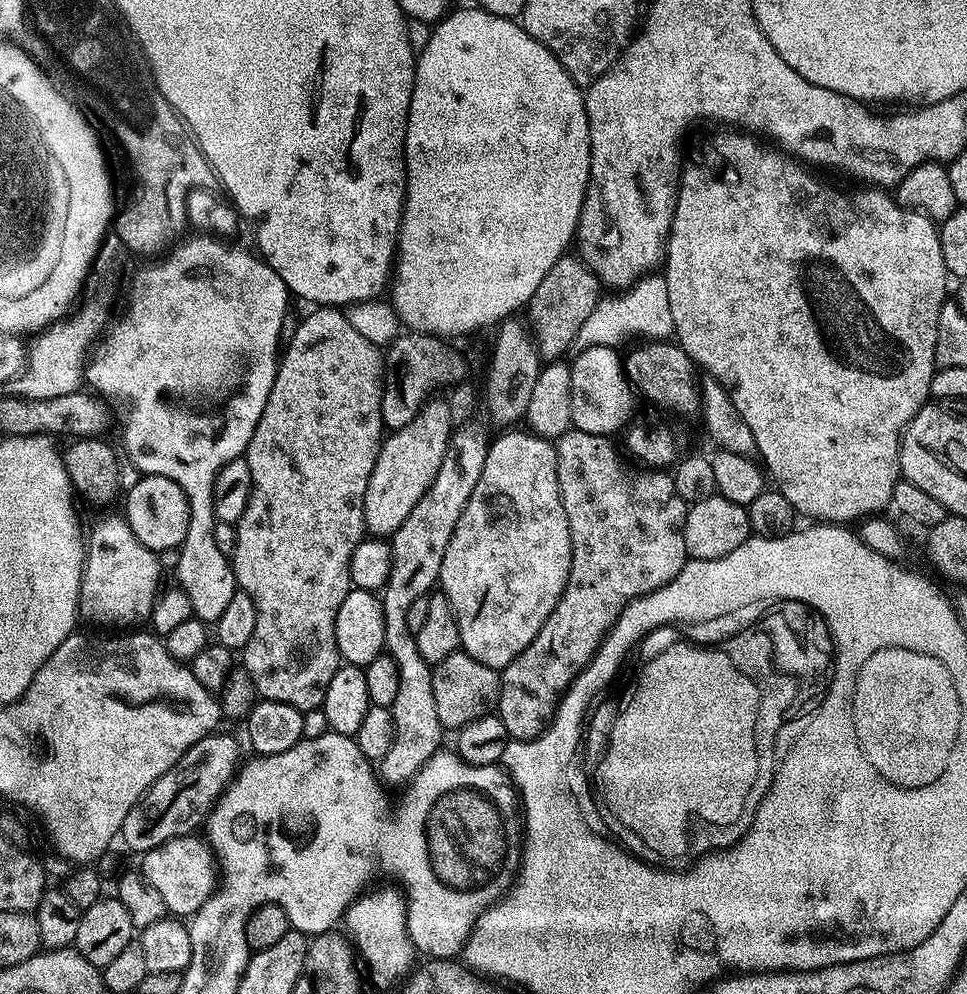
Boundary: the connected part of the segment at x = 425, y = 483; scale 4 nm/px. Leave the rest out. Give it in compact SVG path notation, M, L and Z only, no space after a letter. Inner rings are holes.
M432 398L411 422L395 429L381 443L378 462L374 462L374 474L370 474L370 486L366 486L364 499L364 527L373 537L391 537L398 526L406 522L406 514L418 506L418 498L422 498L434 482L434 474L438 474L438 466L442 466L442 458L446 458L448 438L453 431L447 399Z

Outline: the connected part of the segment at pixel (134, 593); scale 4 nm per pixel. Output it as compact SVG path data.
M127 519L104 520L97 526L86 540L86 555L84 557L84 577L80 583L80 611L92 624L101 624L104 630L128 630L149 619L156 598L162 591L160 575L162 569L157 553L150 551L130 530Z

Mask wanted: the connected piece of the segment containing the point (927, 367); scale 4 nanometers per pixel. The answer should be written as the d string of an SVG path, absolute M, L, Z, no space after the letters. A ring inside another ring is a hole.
M724 130L721 136L716 136L713 140L705 142L701 148L696 148L692 152L692 157L685 159L680 173L680 182L676 190L676 209L672 219L672 229L668 235L666 245L666 259L662 264L662 275L666 282L666 290L670 294L670 315L674 317L674 336L682 350L686 350L688 357L692 359L693 365L697 369L703 370L717 380L718 383L732 394L734 407L738 414L742 414L742 419L746 421L746 426L750 426L750 431L754 433L754 442L759 459L766 469L767 475L772 480L779 492L784 495L786 502L801 517L809 516L812 522L827 522L841 526L851 525L851 520L855 522L863 521L865 518L875 517L885 507L891 505L892 495L894 494L894 485L901 479L900 474L900 441L911 425L912 419L918 416L921 408L929 403L930 382L932 375L936 373L936 359L934 358L934 346L938 338L938 314L946 302L947 294L950 292L950 277L946 266L942 262L942 246L940 245L940 233L937 225L923 216L920 212L913 212L910 208L902 208L896 203L895 199L884 190L864 190L868 192L839 192L836 188L827 188L820 180L815 180L811 176L809 169L803 163L797 162L790 156L783 154L778 150L771 152L768 148L763 148L759 139L753 138L748 134L741 134L736 130Z

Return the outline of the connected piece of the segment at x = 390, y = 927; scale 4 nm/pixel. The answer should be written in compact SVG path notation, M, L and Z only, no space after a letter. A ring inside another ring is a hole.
M390 888L368 895L361 895L360 899L348 907L346 913L347 935L354 939L363 961L365 958L369 970L374 975L407 977L413 967L414 949L412 939L408 937L408 910L405 901L399 891L394 892Z

